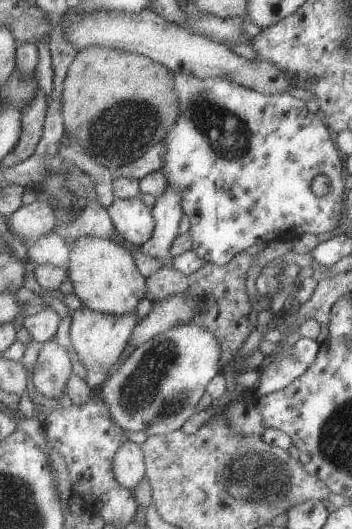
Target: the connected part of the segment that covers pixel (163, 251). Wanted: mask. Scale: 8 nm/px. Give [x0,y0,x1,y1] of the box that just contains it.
[142,185,184,263]

